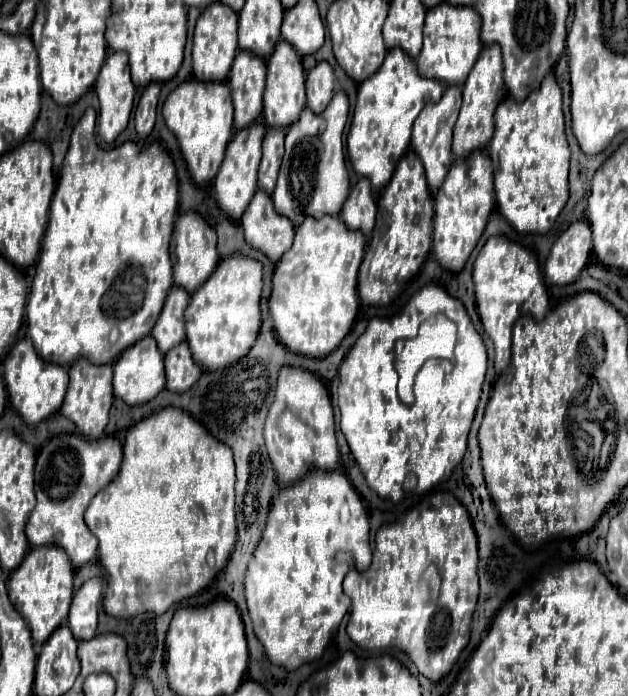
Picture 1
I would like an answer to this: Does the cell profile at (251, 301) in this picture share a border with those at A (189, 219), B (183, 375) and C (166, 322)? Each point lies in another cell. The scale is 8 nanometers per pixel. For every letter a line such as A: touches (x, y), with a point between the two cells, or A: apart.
A: touches (207, 278)
B: touches (193, 358)
C: touches (184, 318)

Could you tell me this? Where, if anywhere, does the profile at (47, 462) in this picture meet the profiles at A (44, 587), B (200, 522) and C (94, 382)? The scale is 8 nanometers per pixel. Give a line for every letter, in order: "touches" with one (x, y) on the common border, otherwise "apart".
A: touches (61, 548)
B: touches (95, 495)
C: touches (88, 439)

